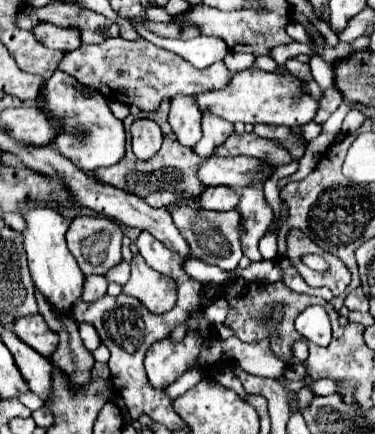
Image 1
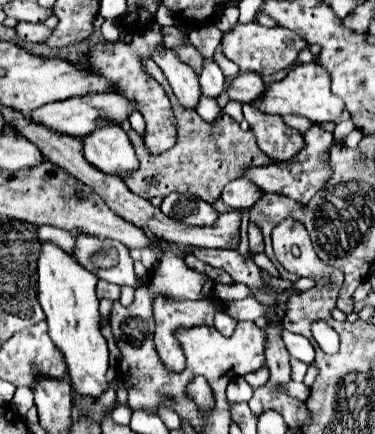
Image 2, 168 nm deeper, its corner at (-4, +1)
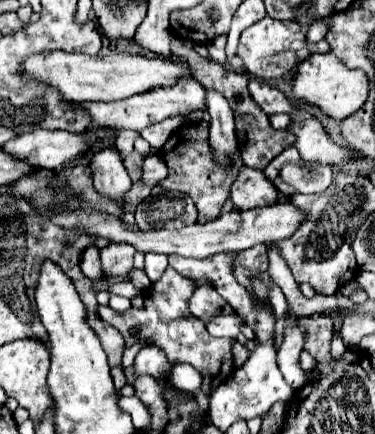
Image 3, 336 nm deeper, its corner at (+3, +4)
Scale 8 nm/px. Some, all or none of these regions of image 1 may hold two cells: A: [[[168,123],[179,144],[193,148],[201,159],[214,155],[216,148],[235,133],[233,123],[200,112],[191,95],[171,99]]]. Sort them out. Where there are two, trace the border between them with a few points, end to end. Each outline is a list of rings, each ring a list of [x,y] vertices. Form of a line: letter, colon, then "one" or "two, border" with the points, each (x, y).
A: two, border (203, 113), (200, 120), (202, 135), (193, 148)

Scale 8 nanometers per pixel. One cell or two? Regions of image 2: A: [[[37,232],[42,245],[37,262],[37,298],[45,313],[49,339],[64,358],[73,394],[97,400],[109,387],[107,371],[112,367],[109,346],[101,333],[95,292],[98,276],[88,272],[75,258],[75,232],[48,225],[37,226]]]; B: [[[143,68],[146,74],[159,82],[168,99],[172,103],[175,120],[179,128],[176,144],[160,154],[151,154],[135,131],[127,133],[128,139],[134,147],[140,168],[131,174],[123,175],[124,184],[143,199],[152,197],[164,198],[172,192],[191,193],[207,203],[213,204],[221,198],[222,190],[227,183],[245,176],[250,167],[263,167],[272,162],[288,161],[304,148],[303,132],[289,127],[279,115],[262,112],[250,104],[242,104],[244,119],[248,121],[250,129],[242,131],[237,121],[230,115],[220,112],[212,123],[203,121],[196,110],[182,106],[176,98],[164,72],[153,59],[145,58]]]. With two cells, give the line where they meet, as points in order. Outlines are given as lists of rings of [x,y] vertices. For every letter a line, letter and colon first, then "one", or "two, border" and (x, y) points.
A: two, border (41, 242), (52, 242), (74, 257)
B: two, border (250, 128), (255, 137), (256, 145), (273, 161)

